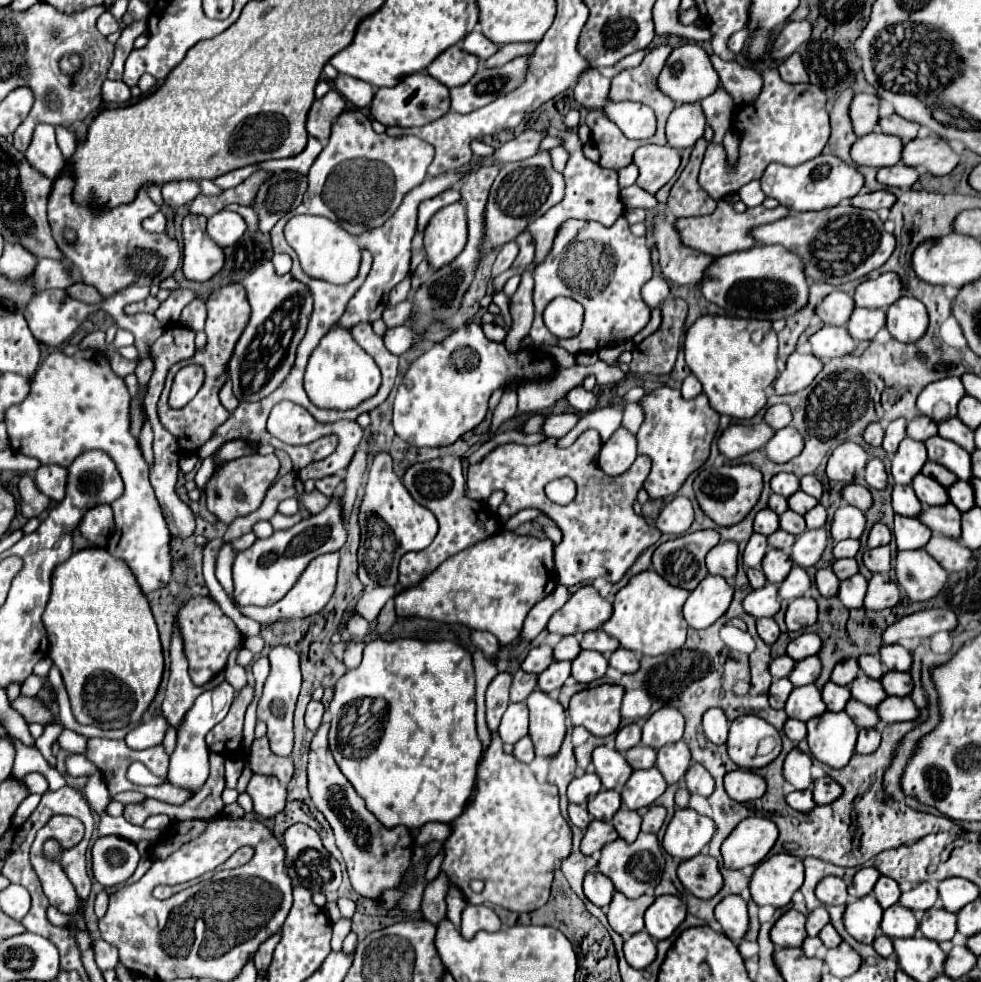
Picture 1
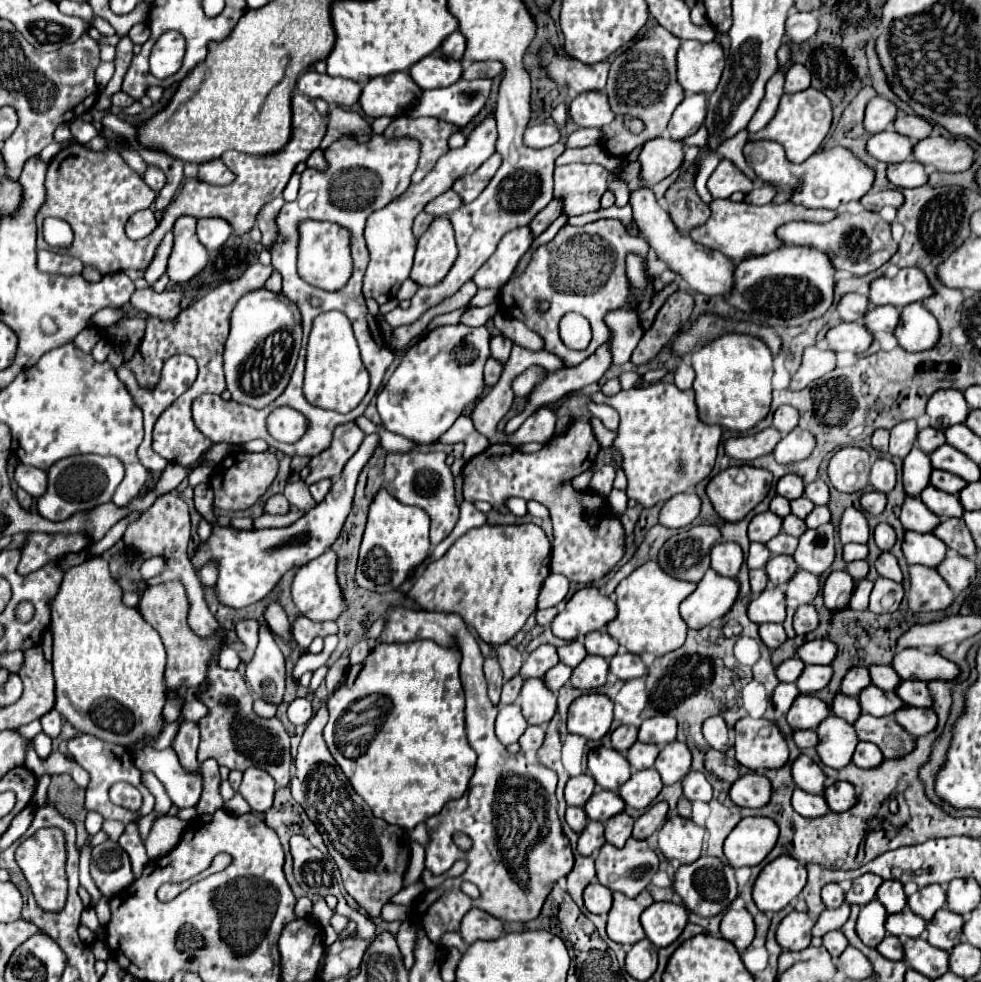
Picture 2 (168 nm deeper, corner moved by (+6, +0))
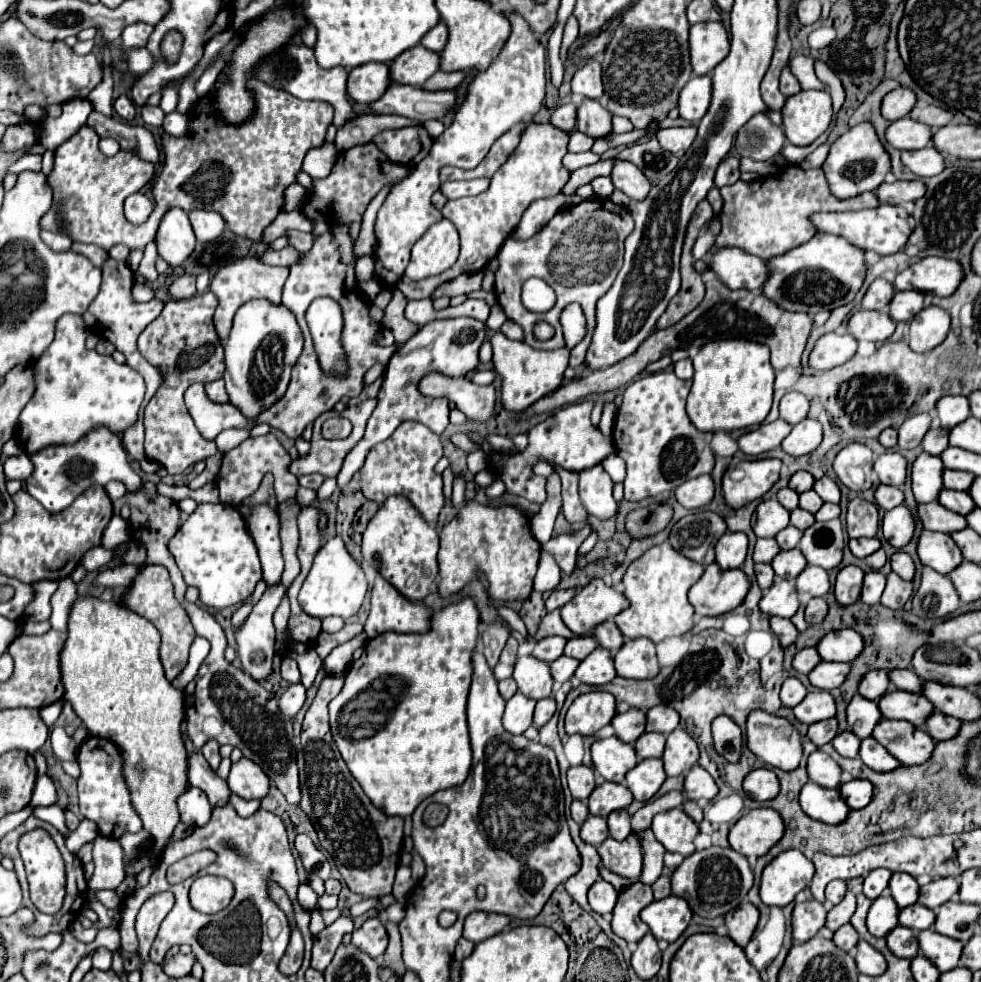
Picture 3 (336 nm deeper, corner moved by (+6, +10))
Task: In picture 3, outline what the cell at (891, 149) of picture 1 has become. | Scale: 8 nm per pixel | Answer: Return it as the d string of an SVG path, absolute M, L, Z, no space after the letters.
M910 117L894 121L888 131L886 139L896 149L924 149L932 143L932 129L924 123L918 123Z

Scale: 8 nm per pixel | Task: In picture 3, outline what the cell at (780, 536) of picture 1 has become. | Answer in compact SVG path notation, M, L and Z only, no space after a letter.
M788 525L786 529L782 529L778 535L776 535L776 541L780 545L780 549L794 549L798 545L798 541L802 539L802 531Z

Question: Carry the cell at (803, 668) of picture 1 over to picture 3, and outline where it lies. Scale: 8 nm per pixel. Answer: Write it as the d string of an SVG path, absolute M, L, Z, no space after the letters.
M822 661L816 671L810 671L808 679L814 687L824 689L824 691L832 691L836 687L840 687L840 683L844 683L844 677L850 671L850 663L826 663Z

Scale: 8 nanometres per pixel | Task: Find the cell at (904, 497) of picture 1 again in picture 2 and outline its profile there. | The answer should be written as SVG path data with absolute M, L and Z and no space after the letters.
M906 497L900 509L900 521L904 529L930 533L940 523L940 517L936 517L928 507L924 507L918 497Z

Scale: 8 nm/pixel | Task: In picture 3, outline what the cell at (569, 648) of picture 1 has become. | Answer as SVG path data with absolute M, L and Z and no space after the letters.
M584 635L584 637L572 637L572 639L566 643L564 655L582 661L582 659L586 659L596 647L598 647L598 643L596 643L594 637L588 637L588 635Z

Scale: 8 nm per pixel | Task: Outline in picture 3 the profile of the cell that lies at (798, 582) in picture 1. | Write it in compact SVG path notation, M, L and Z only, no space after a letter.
M808 565L808 567L798 575L796 589L798 589L798 593L800 593L802 607L804 607L806 601L812 599L812 597L824 597L824 595L830 591L828 571L822 569L822 567Z

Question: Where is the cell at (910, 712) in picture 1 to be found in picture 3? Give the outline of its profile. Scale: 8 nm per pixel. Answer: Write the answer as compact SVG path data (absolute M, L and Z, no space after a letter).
M936 711L934 715L928 717L926 727L928 727L928 733L934 737L934 741L948 741L958 735L962 723L954 717L946 717L940 711Z

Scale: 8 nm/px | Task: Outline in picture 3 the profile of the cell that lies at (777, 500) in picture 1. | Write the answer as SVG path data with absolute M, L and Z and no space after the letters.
M780 489L778 491L778 501L788 509L788 511L792 511L792 509L796 509L798 507L798 493L796 491L792 491L792 489Z

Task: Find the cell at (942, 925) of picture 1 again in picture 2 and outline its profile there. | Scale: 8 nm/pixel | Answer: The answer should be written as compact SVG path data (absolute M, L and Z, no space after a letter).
M942 907L940 911L934 913L932 921L926 923L928 943L944 951L950 951L962 937L962 923L964 923L962 915L956 915L950 909Z

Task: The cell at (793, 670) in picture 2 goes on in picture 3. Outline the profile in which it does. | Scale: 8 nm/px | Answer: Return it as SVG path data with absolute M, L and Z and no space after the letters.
M802 649L796 657L794 657L794 669L798 671L798 673L804 673L804 675L808 675L818 663L820 663L822 659L820 659L820 655L818 655L818 651L816 649Z

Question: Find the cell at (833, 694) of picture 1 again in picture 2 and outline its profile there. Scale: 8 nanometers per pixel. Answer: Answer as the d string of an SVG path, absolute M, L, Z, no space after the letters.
M836 693L836 697L832 699L832 713L846 719L848 723L854 723L856 717L860 717L862 709L856 697L844 697L844 693Z

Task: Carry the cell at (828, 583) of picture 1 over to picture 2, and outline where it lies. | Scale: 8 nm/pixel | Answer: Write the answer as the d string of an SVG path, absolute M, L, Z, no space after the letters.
M832 571L822 587L824 605L832 611L844 609L850 601L850 593L854 589L854 581L846 571Z

